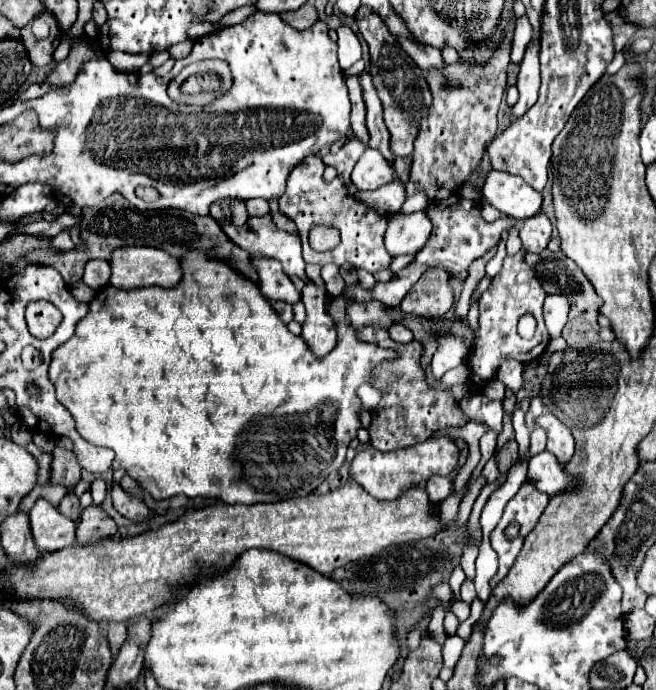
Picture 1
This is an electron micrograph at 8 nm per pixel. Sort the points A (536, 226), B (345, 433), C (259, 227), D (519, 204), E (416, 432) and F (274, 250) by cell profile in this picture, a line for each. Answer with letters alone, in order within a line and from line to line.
A
B
C F
D
E

